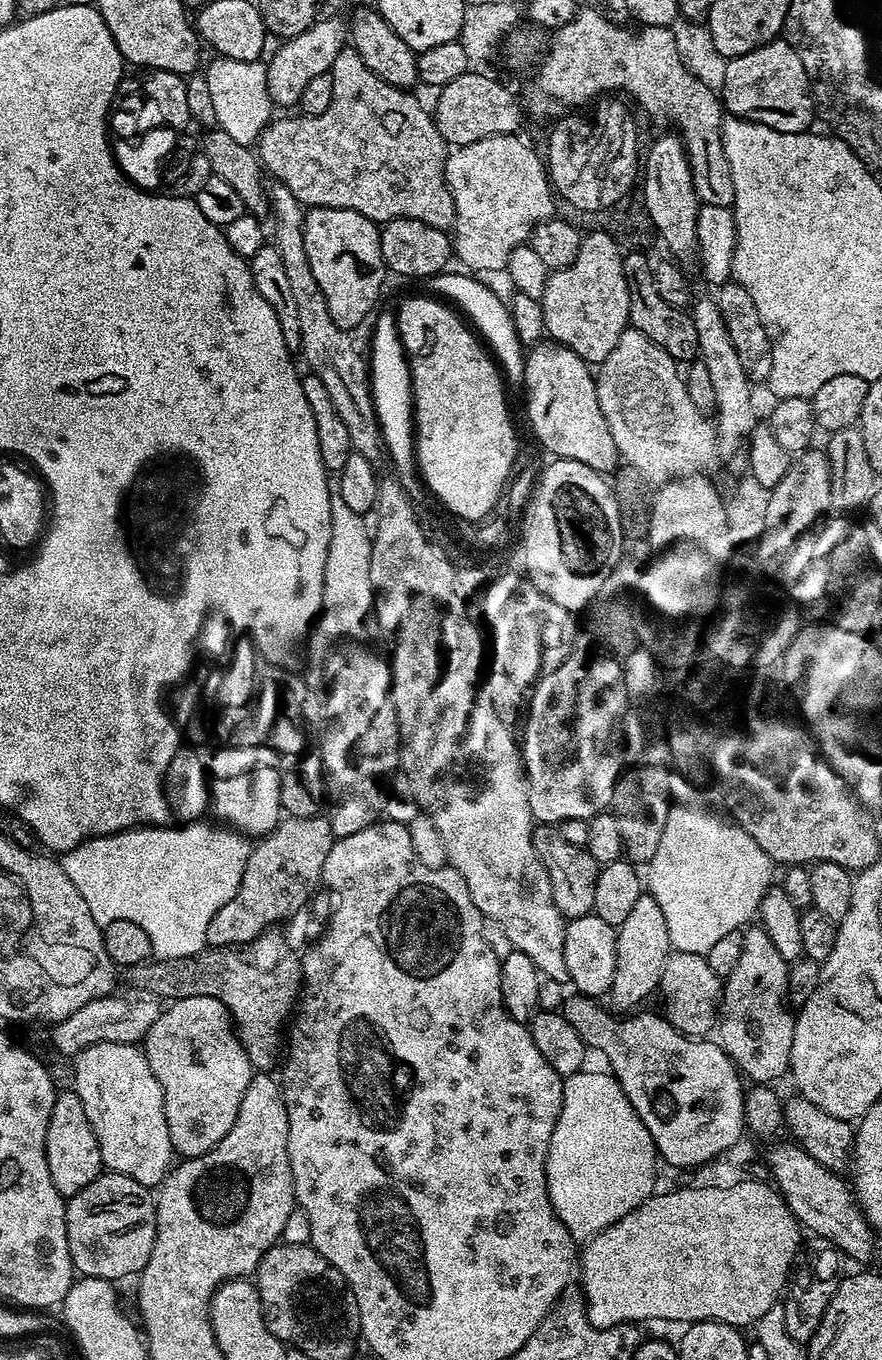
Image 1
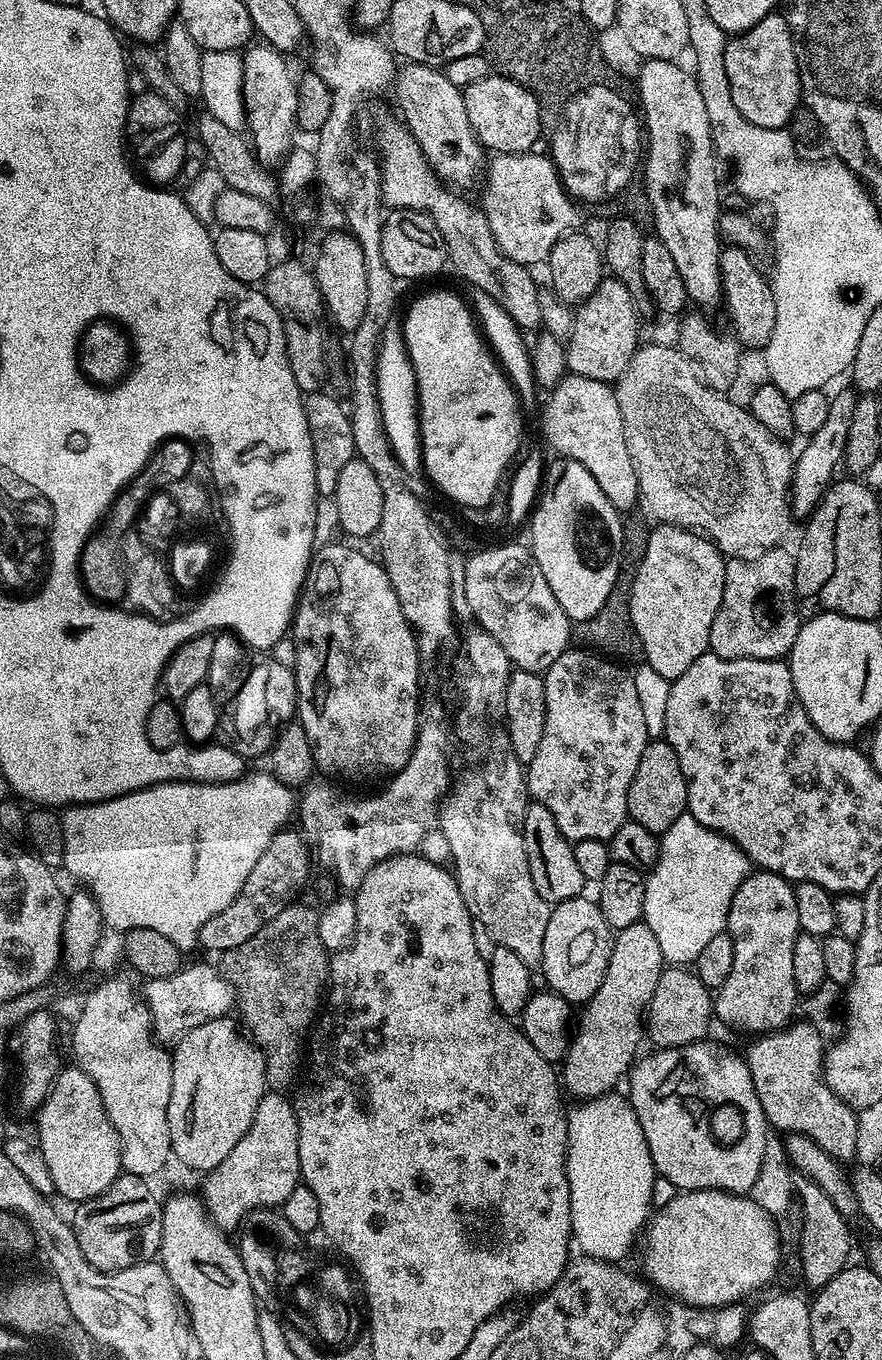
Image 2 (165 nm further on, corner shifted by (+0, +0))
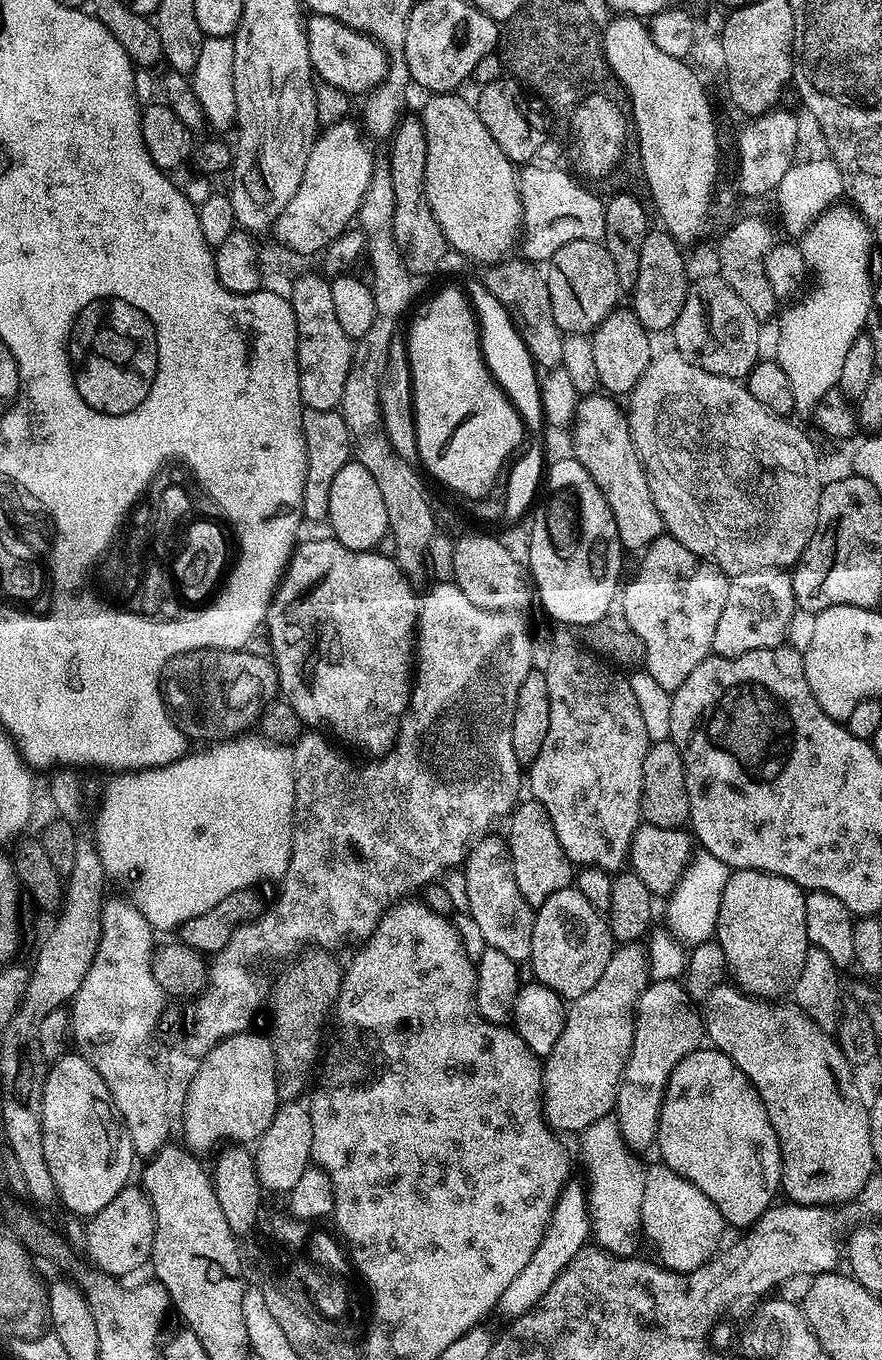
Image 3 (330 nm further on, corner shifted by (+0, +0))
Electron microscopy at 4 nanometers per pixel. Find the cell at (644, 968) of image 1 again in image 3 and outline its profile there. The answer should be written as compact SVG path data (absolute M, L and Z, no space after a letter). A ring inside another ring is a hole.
M639 943L622 944L613 951L610 962L606 962L606 971L602 973L602 978L598 978L597 984L567 1005L566 1026L558 1042L554 1042L554 1050L550 1050L550 1054L542 1060L544 1069L542 1109L544 1121L553 1132L582 1134L590 1125L605 1119L615 1109L616 1089L620 1086L620 1079L634 1042L635 1006L649 983L647 951Z

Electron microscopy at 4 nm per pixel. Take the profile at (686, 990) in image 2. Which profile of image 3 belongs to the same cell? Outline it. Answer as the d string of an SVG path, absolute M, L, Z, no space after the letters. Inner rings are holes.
M655 980L649 983L648 988L636 1003L636 1025L634 1026L634 1042L620 1079L620 1086L616 1089L616 1106L614 1119L620 1127L622 1138L631 1152L644 1154L648 1147L656 1144L656 1135L660 1125L660 1111L664 1105L666 1086L670 1082L670 1074L686 1054L695 1052L705 1043L704 1021L697 1005L688 997L680 980Z

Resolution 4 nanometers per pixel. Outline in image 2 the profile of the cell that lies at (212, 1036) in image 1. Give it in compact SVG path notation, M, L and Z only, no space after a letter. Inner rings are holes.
M228 1018L211 1020L190 1030L180 1037L175 1045L176 1052L174 1048L171 1053L172 1085L168 1121L172 1156L180 1159L186 1167L200 1172L199 1174L214 1171L226 1158L226 1154L230 1154L230 1150L234 1150L234 1146L242 1142L242 1134L250 1130L260 1099L264 1097L266 1091L264 1082L266 1066L263 1054L251 1039L239 1027L236 1029L230 1021Z

